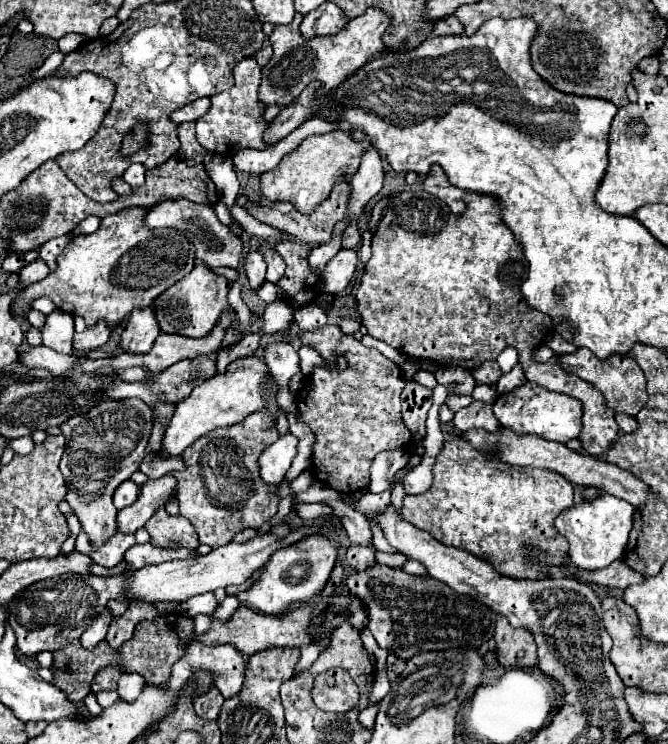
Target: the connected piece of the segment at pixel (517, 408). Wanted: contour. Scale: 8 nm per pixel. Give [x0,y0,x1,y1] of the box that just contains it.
[494,381,582,443]

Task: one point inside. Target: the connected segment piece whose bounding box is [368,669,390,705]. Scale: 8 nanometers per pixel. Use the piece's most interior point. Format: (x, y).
(381, 685)

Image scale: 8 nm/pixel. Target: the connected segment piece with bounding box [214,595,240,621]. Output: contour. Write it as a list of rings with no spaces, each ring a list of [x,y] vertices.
[[[228,595],[228,597],[218,605],[218,609],[214,611],[214,615],[220,617],[220,621],[228,621],[230,615],[236,611],[238,605],[240,605],[240,601],[236,599],[236,595]]]

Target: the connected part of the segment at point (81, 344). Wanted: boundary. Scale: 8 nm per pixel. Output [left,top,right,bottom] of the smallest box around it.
[74,321,110,351]

